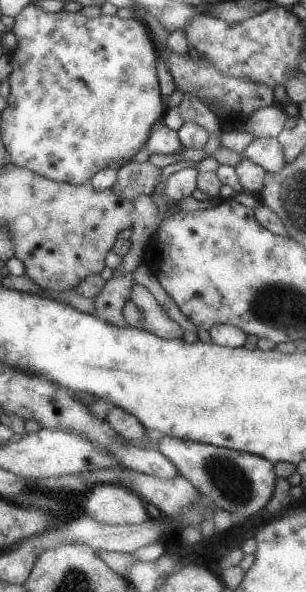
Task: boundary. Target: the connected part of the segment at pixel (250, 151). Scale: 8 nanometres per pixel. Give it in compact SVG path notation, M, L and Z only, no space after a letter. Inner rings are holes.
M254 138L240 155L274 174L288 163L277 138Z

